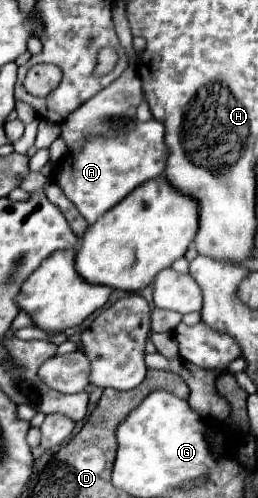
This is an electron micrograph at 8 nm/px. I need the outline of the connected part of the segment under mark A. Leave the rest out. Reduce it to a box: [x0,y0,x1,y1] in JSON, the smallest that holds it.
[54,119,164,225]

